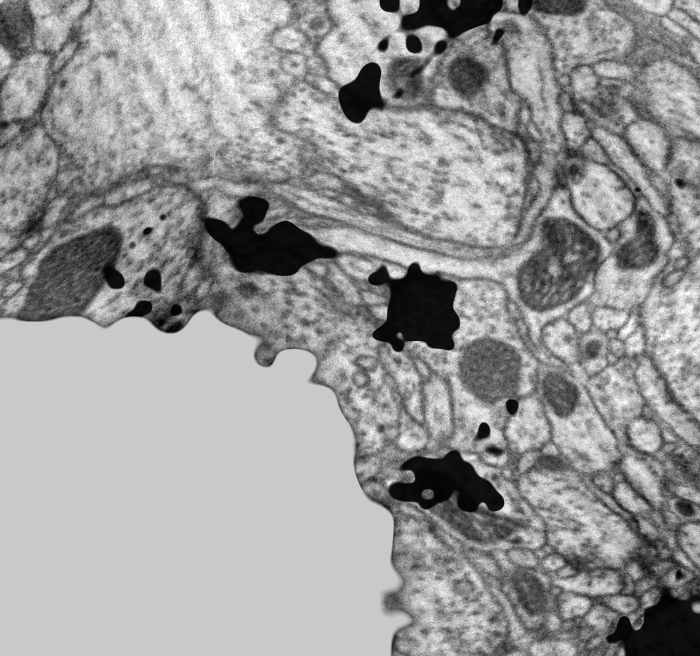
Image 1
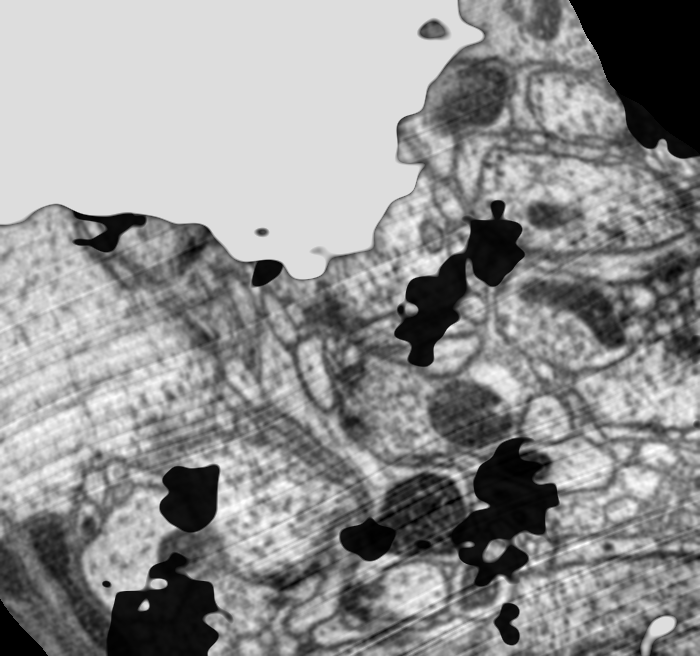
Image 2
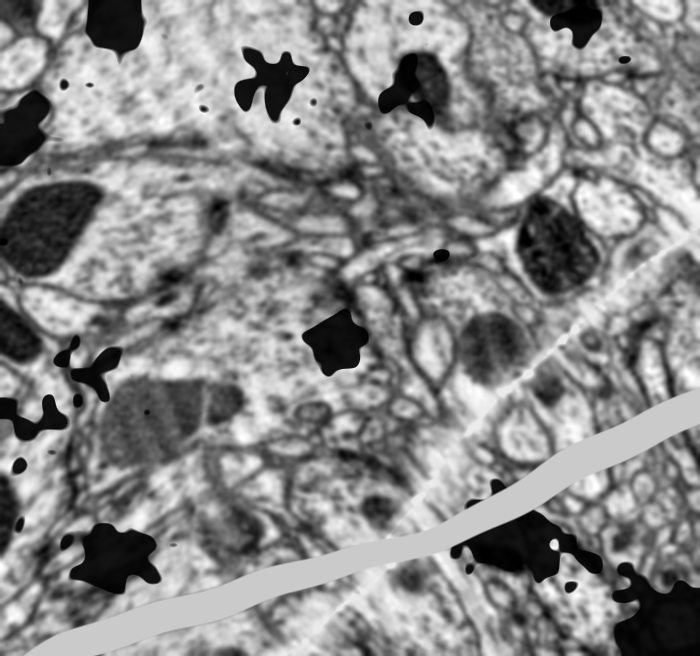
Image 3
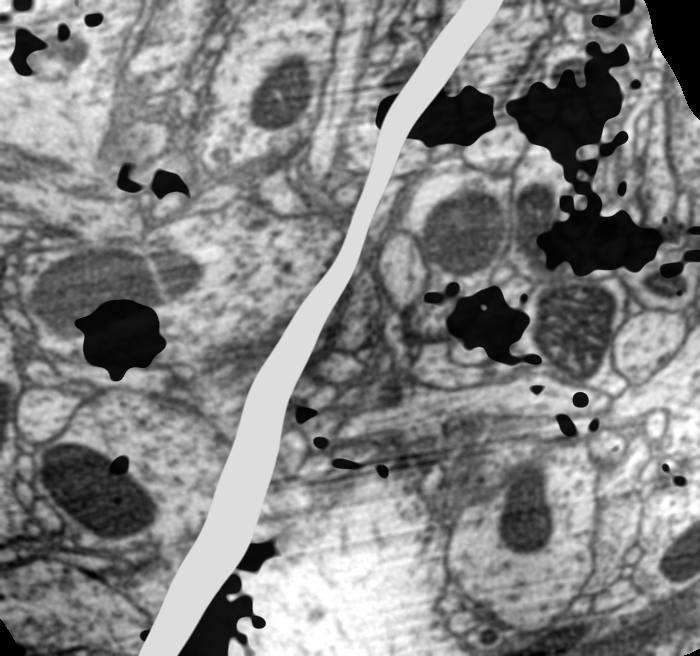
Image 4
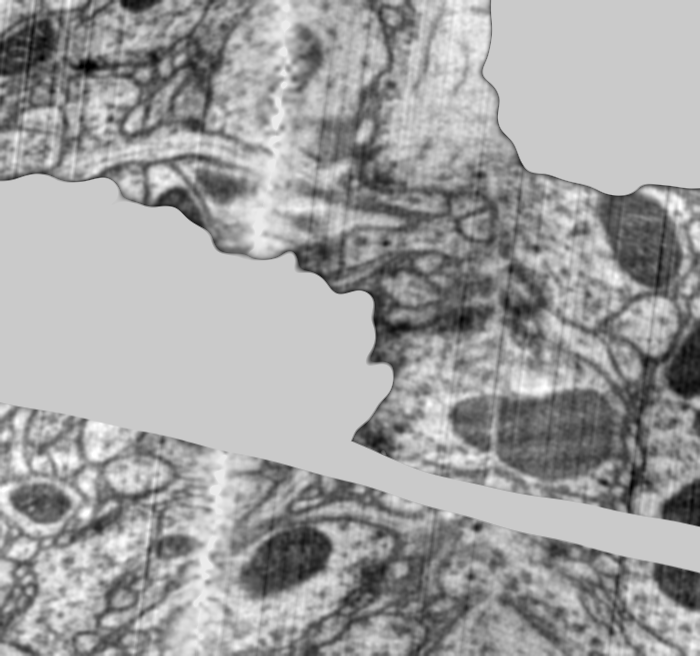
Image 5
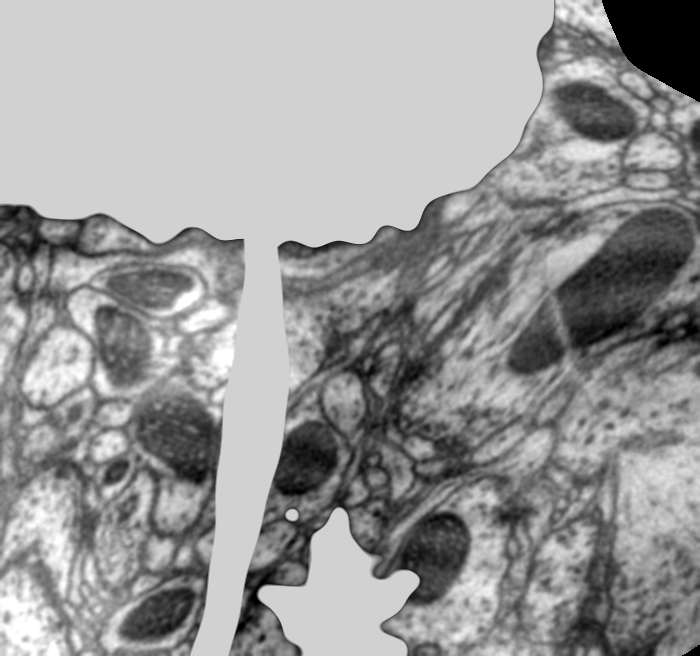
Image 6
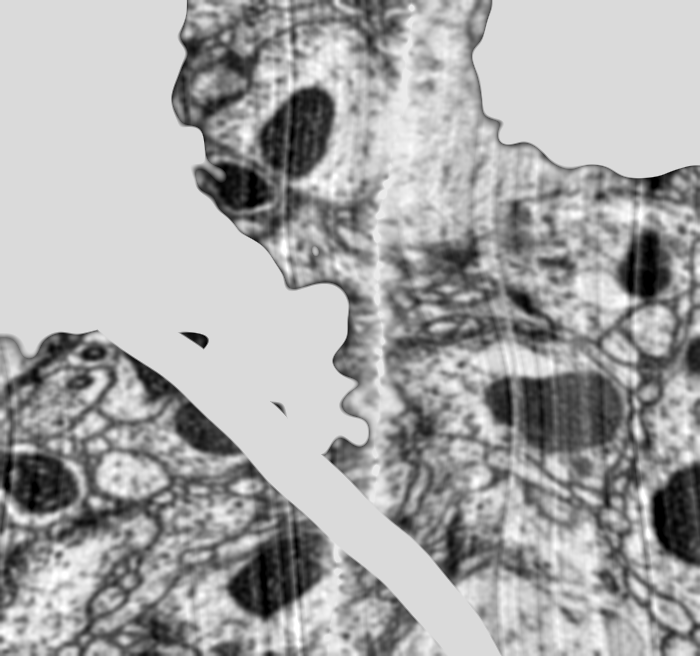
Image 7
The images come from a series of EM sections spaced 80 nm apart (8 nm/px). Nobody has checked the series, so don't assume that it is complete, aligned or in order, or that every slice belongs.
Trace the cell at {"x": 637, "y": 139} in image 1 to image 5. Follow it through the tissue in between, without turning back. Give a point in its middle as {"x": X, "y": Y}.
{"x": 48, "y": 120}

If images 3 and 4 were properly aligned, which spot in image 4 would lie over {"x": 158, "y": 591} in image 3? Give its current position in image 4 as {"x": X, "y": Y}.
{"x": 52, "y": 136}

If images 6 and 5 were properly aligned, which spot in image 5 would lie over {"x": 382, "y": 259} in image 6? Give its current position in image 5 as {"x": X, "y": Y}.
{"x": 402, "y": 225}

